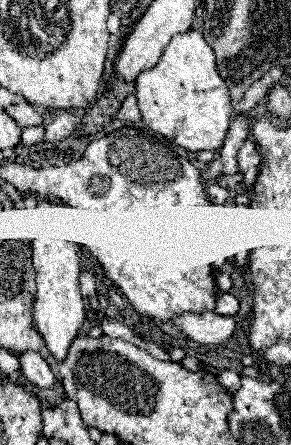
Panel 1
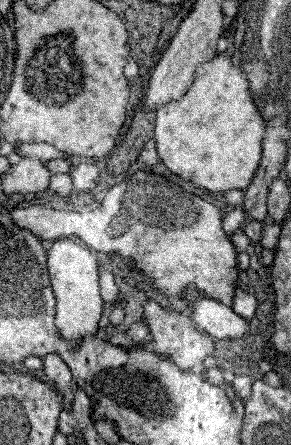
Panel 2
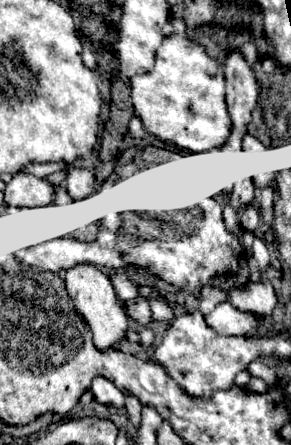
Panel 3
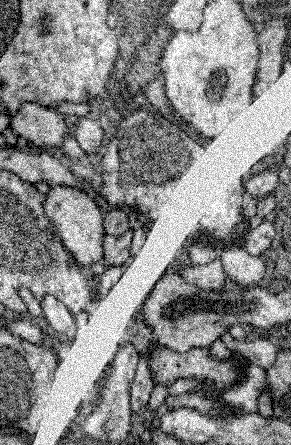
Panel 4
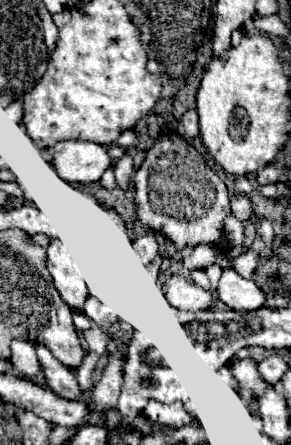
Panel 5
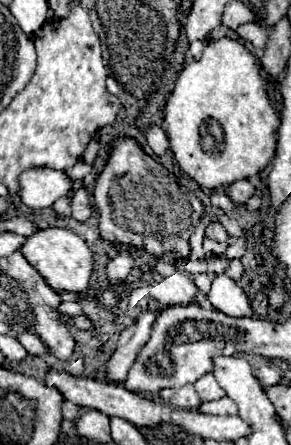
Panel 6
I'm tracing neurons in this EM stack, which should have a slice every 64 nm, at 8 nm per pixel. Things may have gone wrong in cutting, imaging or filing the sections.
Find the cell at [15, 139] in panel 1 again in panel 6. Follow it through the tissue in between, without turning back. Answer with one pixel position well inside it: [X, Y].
[42, 187]

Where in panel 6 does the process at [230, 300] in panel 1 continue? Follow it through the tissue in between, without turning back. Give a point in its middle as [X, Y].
[224, 294]

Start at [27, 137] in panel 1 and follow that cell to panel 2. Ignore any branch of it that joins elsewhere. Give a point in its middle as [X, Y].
[62, 185]

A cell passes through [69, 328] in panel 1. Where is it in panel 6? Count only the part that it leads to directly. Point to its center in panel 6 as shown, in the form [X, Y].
[58, 255]

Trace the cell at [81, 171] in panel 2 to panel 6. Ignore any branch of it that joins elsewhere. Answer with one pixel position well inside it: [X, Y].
[81, 200]

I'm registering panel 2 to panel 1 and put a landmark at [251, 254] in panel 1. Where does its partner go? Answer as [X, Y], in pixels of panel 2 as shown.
[276, 260]

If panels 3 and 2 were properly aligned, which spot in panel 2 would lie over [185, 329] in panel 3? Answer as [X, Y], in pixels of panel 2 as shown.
[157, 313]

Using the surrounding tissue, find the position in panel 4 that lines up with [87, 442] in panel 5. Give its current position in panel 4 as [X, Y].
[113, 403]

